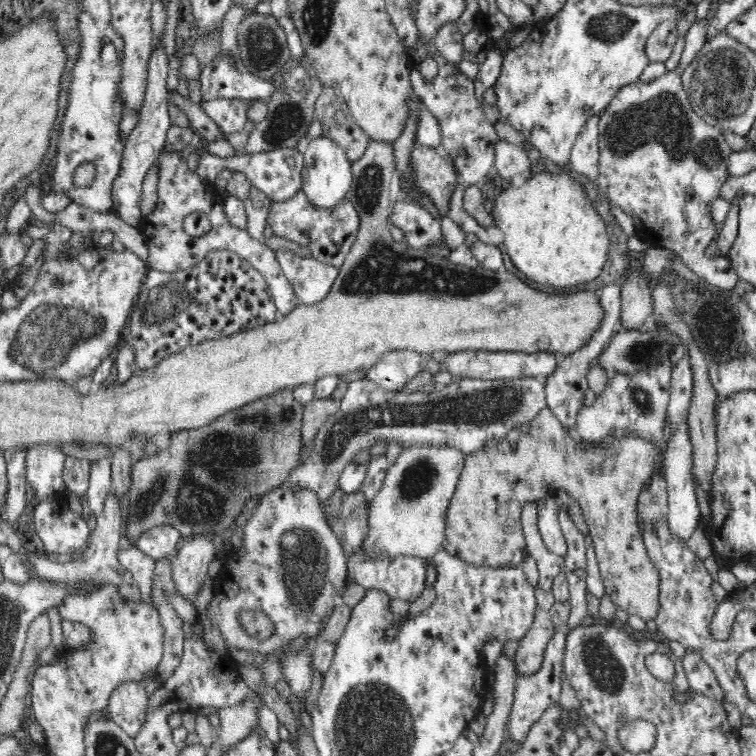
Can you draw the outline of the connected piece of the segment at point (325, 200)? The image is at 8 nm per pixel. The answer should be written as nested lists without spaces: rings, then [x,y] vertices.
[[[322,134],[309,140],[303,153],[302,180],[301,192],[312,208],[334,210],[345,200],[353,184],[351,162],[339,144]]]

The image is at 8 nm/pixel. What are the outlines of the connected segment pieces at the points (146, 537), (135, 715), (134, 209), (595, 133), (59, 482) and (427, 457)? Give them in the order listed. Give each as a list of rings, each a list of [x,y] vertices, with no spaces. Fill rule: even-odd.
[[[160,525],[143,532],[136,546],[143,554],[158,562],[167,555],[176,553],[176,544],[180,537],[181,534],[173,526]]]
[[[123,680],[109,698],[108,716],[133,739],[142,728],[149,694],[142,683]]]
[[[160,36],[160,44],[155,46],[155,49],[151,51],[151,57],[149,60],[149,68],[148,68],[148,85],[146,88],[146,92],[144,92],[144,104],[142,104],[142,110],[139,114],[138,122],[135,126],[135,128],[131,131],[131,133],[128,135],[125,145],[124,145],[124,152],[121,156],[121,167],[118,173],[118,176],[112,181],[112,188],[111,188],[111,206],[109,208],[109,212],[116,215],[118,218],[121,218],[125,223],[128,223],[130,226],[136,227],[138,222],[140,222],[142,212],[140,211],[140,201],[142,200],[142,181],[144,180],[144,176],[146,172],[148,172],[148,168],[156,161],[156,158],[158,158],[158,154],[160,154],[160,150],[162,150],[164,146],[164,142],[166,142],[166,132],[170,130],[170,126],[172,126],[172,120],[170,120],[170,112],[168,112],[168,104],[169,104],[169,93],[167,88],[167,75],[168,75],[168,53],[166,53],[166,45],[161,42],[161,36]]]
[[[599,117],[586,120],[573,144],[569,165],[575,172],[596,182],[599,175]]]
[[[36,445],[27,449],[25,455],[27,484],[39,501],[53,500],[57,491],[66,491],[62,476],[67,456],[59,446]]]
[[[418,444],[402,450],[388,469],[378,494],[368,503],[369,532],[362,553],[369,558],[409,555],[433,559],[443,548],[446,515],[456,490],[465,456],[453,447]]]

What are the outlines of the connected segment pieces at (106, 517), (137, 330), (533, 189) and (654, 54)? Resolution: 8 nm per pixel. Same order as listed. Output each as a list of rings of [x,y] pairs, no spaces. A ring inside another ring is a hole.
[[[108,494],[105,500],[105,507],[96,517],[96,527],[89,534],[86,547],[84,547],[78,555],[70,559],[50,559],[40,554],[31,554],[36,552],[29,552],[29,564],[32,573],[36,573],[38,578],[55,582],[56,584],[67,584],[67,586],[78,586],[78,584],[88,584],[88,582],[95,582],[95,584],[134,584],[132,573],[126,570],[118,559],[118,550],[121,547],[122,529],[124,524],[122,522],[122,509],[120,507],[119,496],[115,494]]]
[[[210,250],[204,261],[186,270],[148,269],[127,320],[126,334],[138,369],[153,367],[167,355],[206,340],[226,338],[239,331],[274,322],[277,307],[264,277],[238,253]]]
[[[560,172],[560,174],[534,174],[522,183],[510,184],[510,188],[502,188],[496,196],[492,208],[493,220],[504,233],[504,246],[506,254],[518,270],[534,282],[545,286],[557,286],[568,289],[569,286],[582,286],[596,279],[608,261],[608,246],[610,240],[606,233],[606,224],[596,210],[594,204],[586,196],[584,187],[573,177]]]
[[[674,19],[663,20],[646,40],[645,53],[651,62],[665,63],[670,58],[672,46],[678,38],[678,28]]]

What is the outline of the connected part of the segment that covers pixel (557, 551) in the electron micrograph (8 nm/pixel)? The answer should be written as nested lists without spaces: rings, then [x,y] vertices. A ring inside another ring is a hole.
[[[554,495],[546,496],[537,505],[537,523],[543,544],[558,559],[564,559],[567,554],[567,542],[556,514],[557,507]]]

